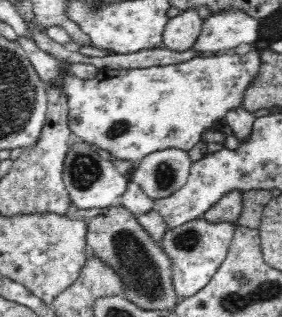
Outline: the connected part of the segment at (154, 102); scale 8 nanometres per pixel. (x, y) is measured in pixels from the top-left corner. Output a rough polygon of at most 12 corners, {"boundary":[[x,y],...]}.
{"boundary":[[18,38],[68,127],[137,166],[201,143],[244,101],[260,52],[71,66]]}

